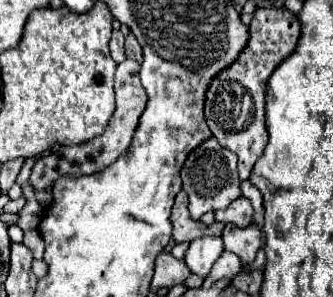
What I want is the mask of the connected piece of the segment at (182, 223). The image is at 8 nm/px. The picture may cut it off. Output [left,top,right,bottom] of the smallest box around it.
[172,191,224,243]

